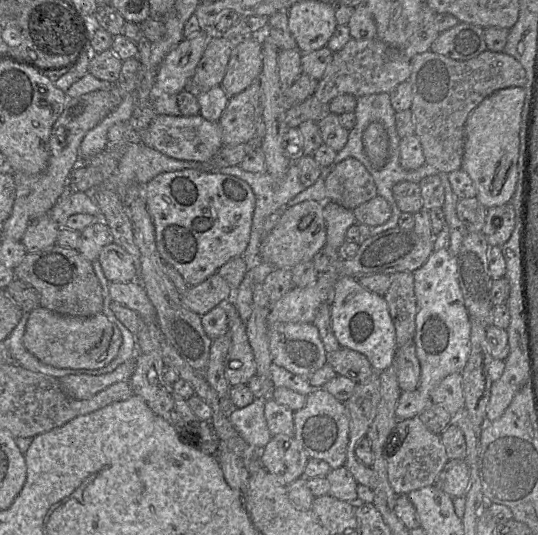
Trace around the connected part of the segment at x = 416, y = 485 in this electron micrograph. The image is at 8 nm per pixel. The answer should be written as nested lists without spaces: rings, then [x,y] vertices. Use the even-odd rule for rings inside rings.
[[[418,417],[398,420],[392,432],[395,431],[403,432],[397,442],[399,447],[393,451],[389,450],[389,455],[387,454],[387,440],[384,447],[388,480],[394,492],[397,495],[408,494],[411,491],[435,485],[436,478],[448,461],[440,434],[427,429]]]

